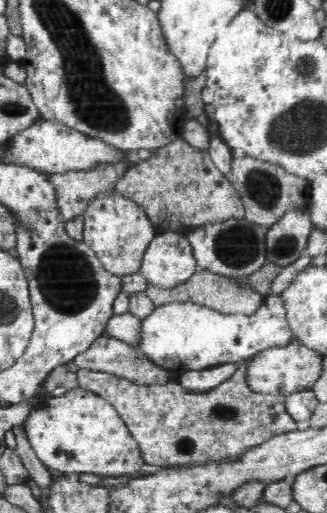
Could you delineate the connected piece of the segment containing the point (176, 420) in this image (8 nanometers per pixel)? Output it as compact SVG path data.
M245 361L237 363L232 378L205 392L185 391L173 374L161 385L130 383L117 375L82 368L76 376L81 389L103 396L117 410L139 444L145 464L155 468L237 460L273 436L301 427L287 413L287 396L251 391Z

